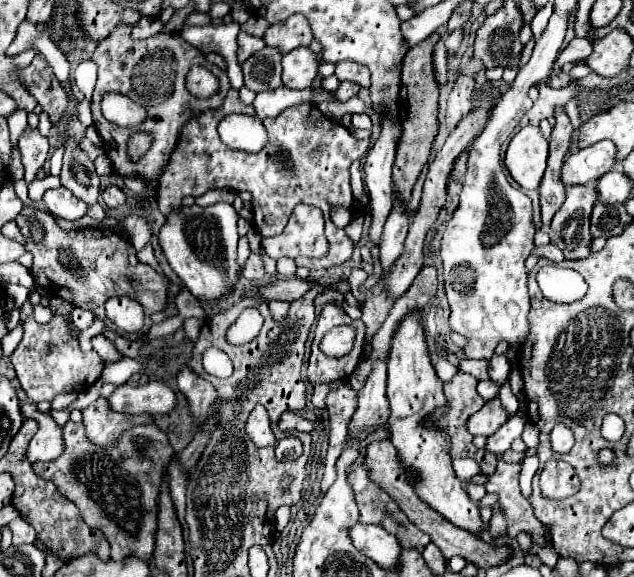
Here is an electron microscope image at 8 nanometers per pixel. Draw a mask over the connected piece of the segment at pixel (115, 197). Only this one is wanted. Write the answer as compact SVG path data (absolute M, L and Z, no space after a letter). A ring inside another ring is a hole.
M108 184L106 192L102 192L102 200L104 200L106 208L118 208L118 206L122 206L126 202L126 196L118 186Z

